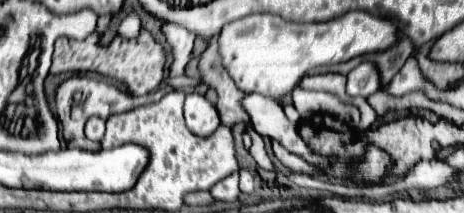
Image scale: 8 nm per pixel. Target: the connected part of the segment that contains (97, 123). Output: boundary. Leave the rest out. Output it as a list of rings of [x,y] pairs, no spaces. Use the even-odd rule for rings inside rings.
[[[89,118],[87,124],[85,124],[85,136],[91,138],[91,140],[101,140],[105,134],[105,120],[103,118]]]

